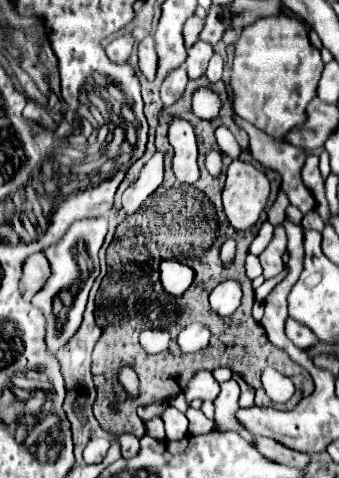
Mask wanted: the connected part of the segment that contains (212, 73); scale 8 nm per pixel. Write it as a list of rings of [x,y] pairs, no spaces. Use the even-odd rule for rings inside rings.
[[[214,55],[214,57],[210,59],[210,65],[208,65],[208,69],[206,69],[206,77],[208,77],[210,83],[216,83],[216,81],[222,79],[222,65],[224,65],[224,61],[222,61],[220,55]]]

